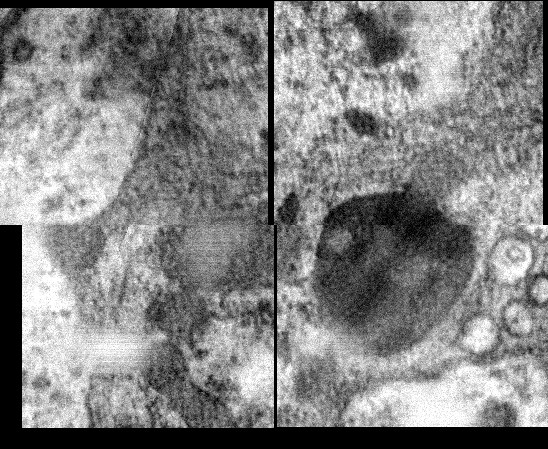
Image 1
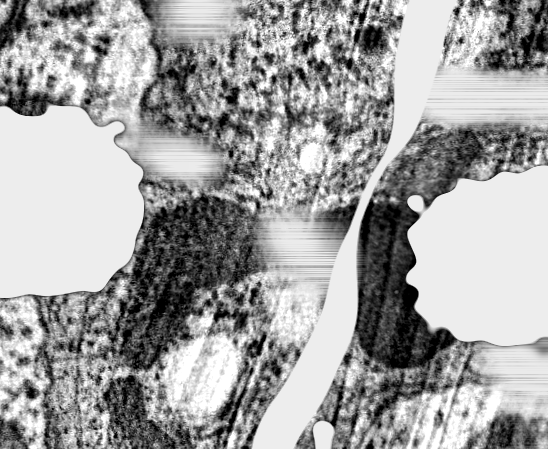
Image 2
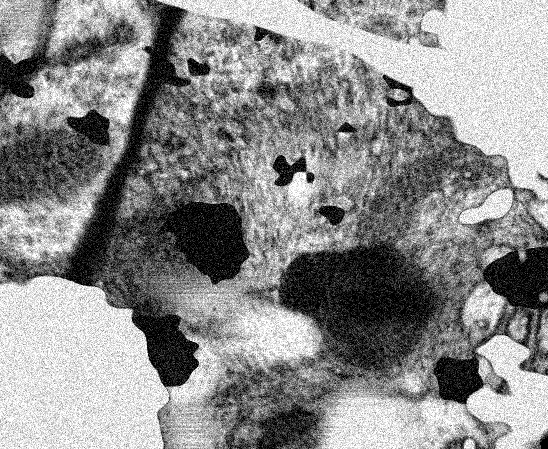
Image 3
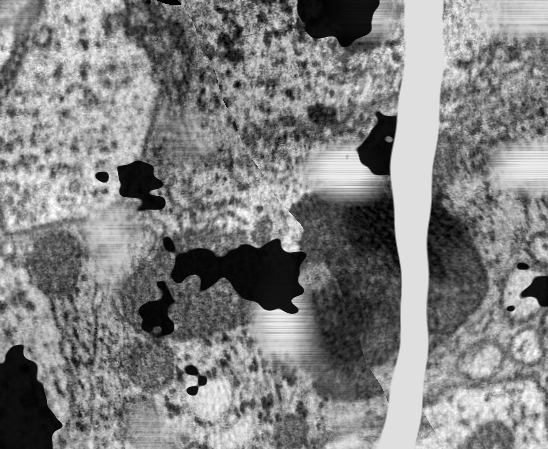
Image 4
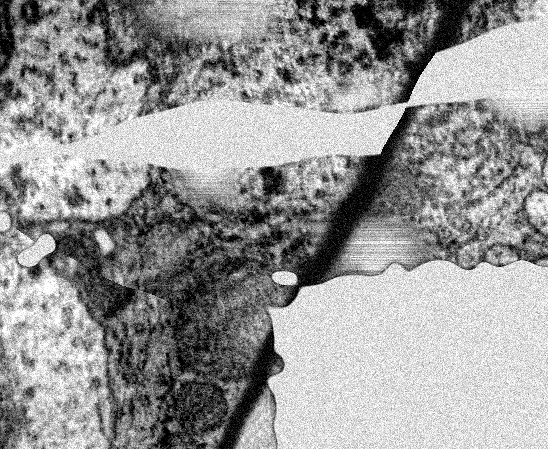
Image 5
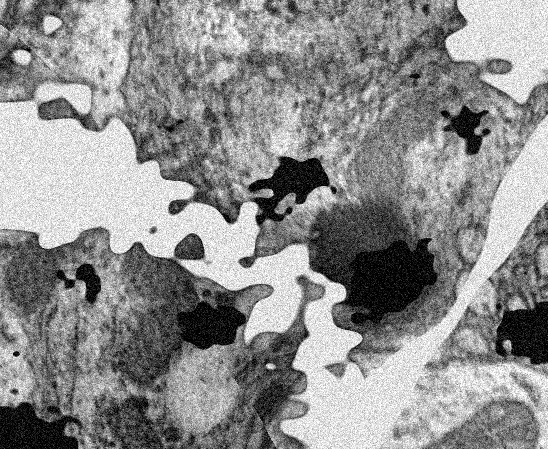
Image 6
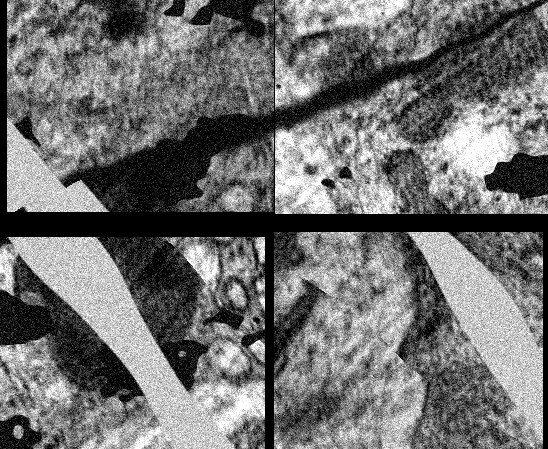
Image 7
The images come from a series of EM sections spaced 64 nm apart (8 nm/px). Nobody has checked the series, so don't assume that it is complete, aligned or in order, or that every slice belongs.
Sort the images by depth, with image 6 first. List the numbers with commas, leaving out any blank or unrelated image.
6, 3, 2, 7, 4, 1, 5

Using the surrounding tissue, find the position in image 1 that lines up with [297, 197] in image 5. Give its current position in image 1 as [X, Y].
[291, 152]

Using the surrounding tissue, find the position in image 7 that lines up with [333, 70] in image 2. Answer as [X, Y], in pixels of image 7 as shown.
[83, 57]

